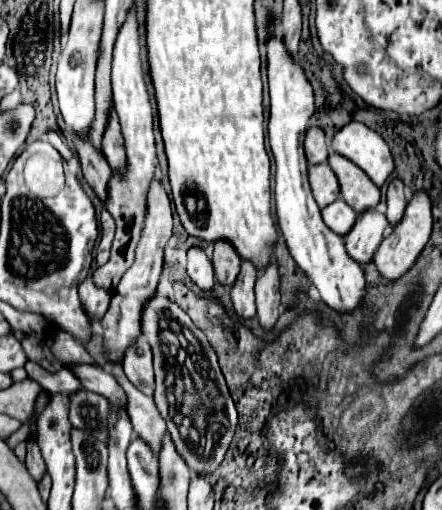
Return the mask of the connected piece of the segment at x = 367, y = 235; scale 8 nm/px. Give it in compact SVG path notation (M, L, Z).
M377 210L361 212L355 220L355 226L343 236L349 256L355 258L359 264L369 262L375 254L375 248L383 240L383 232L387 224L389 224L387 218Z

